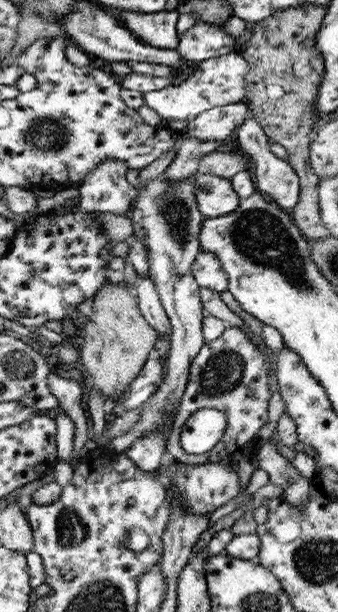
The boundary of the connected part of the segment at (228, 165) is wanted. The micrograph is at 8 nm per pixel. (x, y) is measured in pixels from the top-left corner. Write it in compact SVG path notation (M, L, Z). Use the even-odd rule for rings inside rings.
M215 150L201 157L197 174L211 174L231 180L237 172L249 169L250 166L250 158L246 155Z

